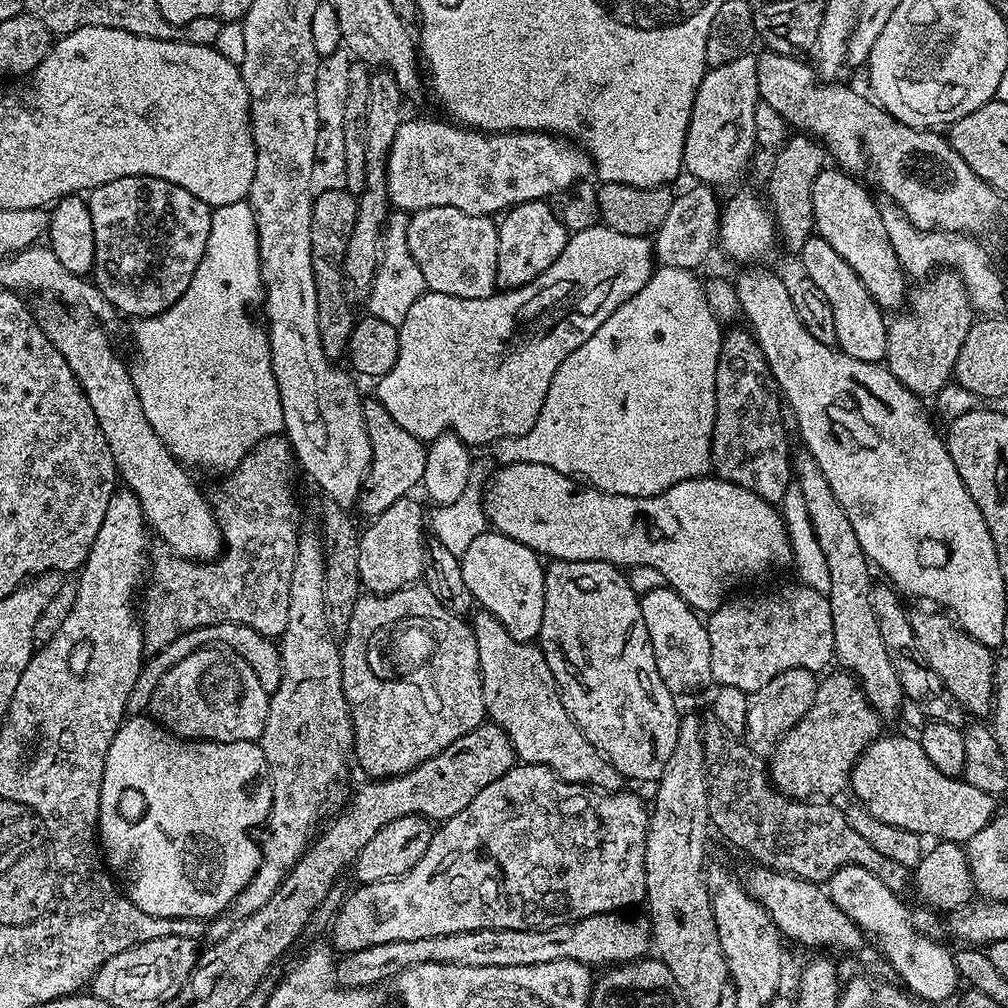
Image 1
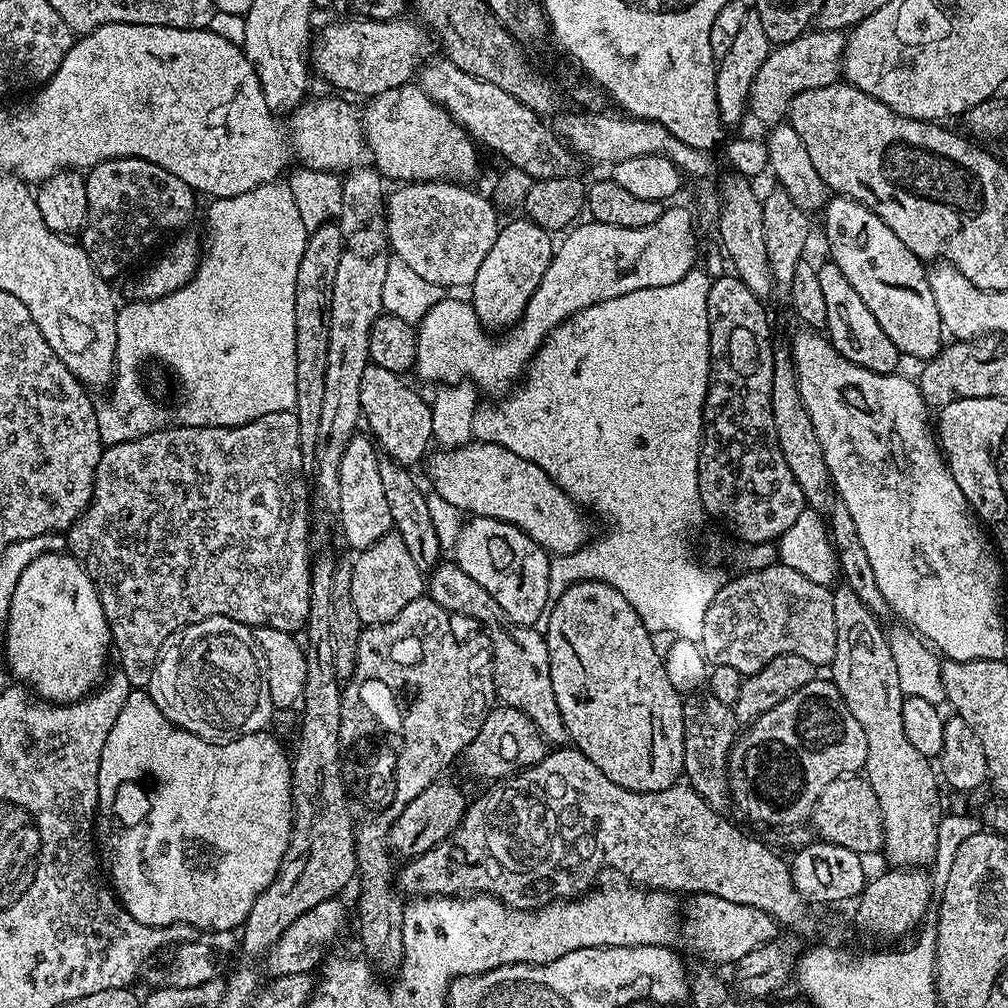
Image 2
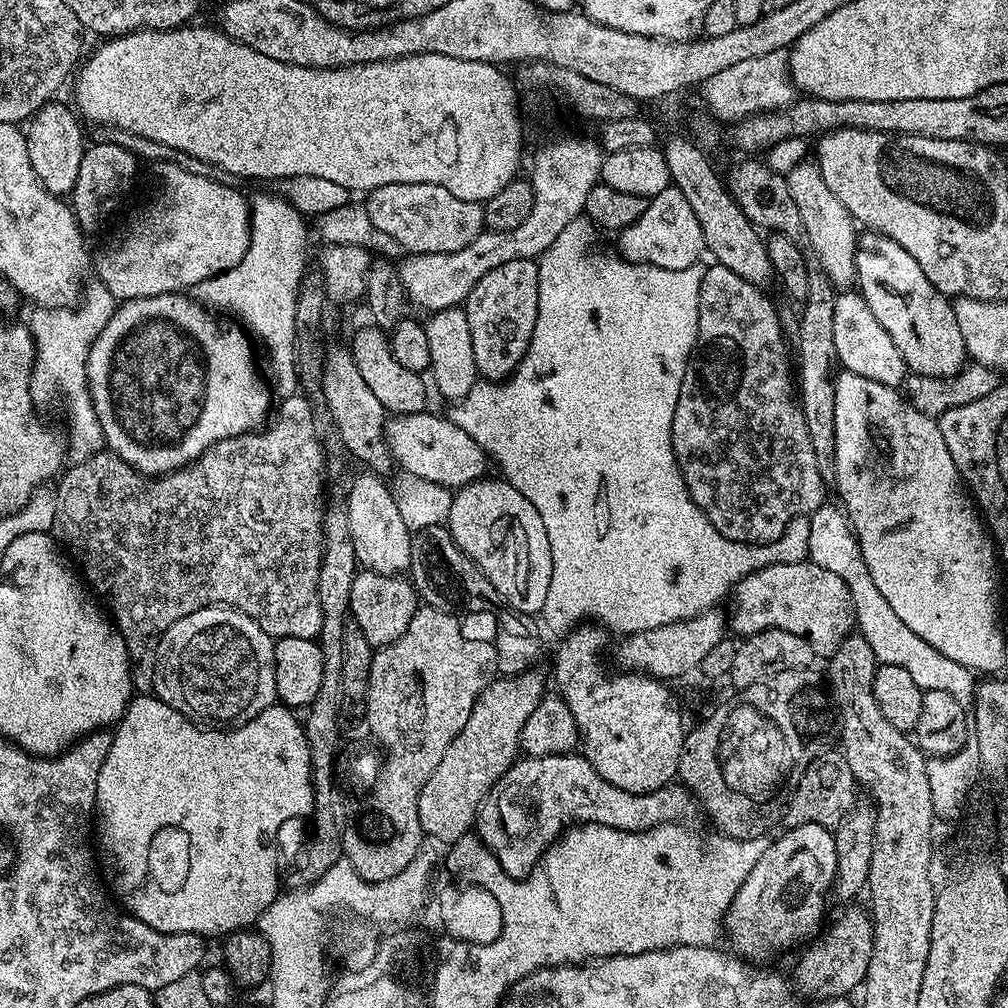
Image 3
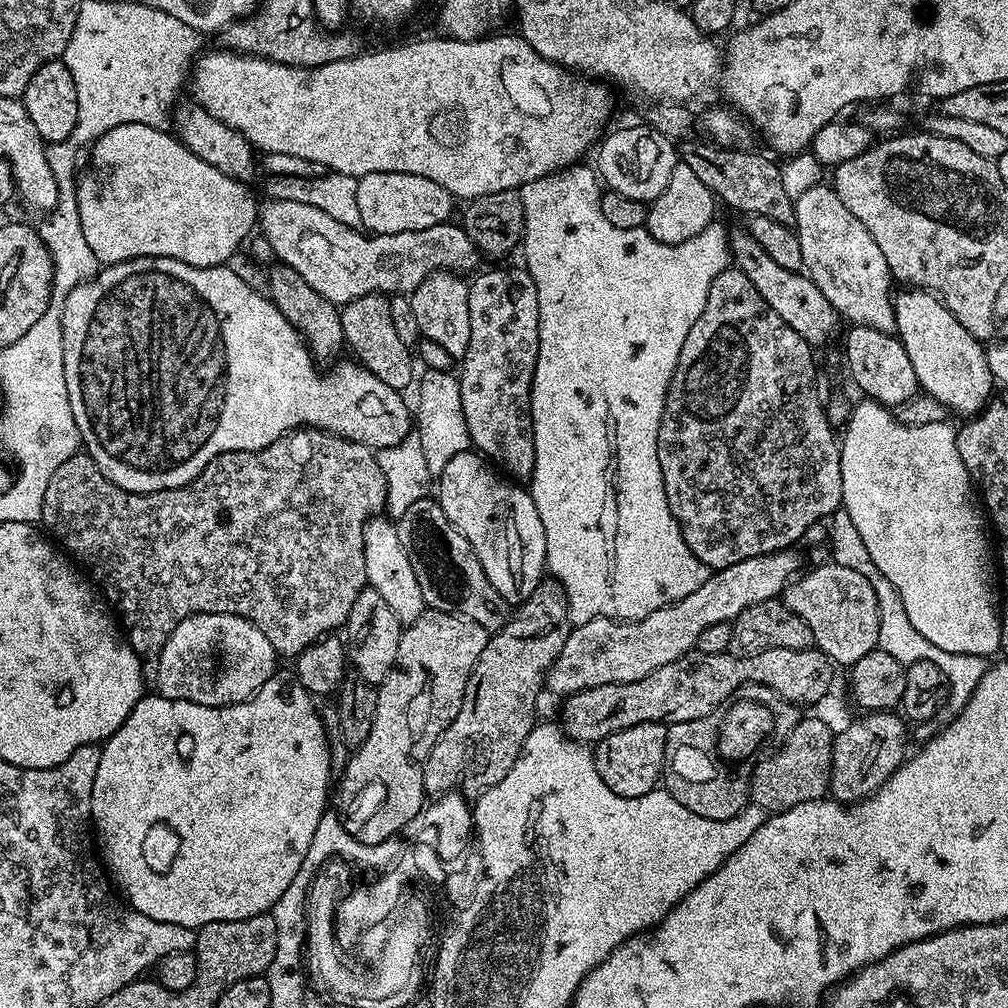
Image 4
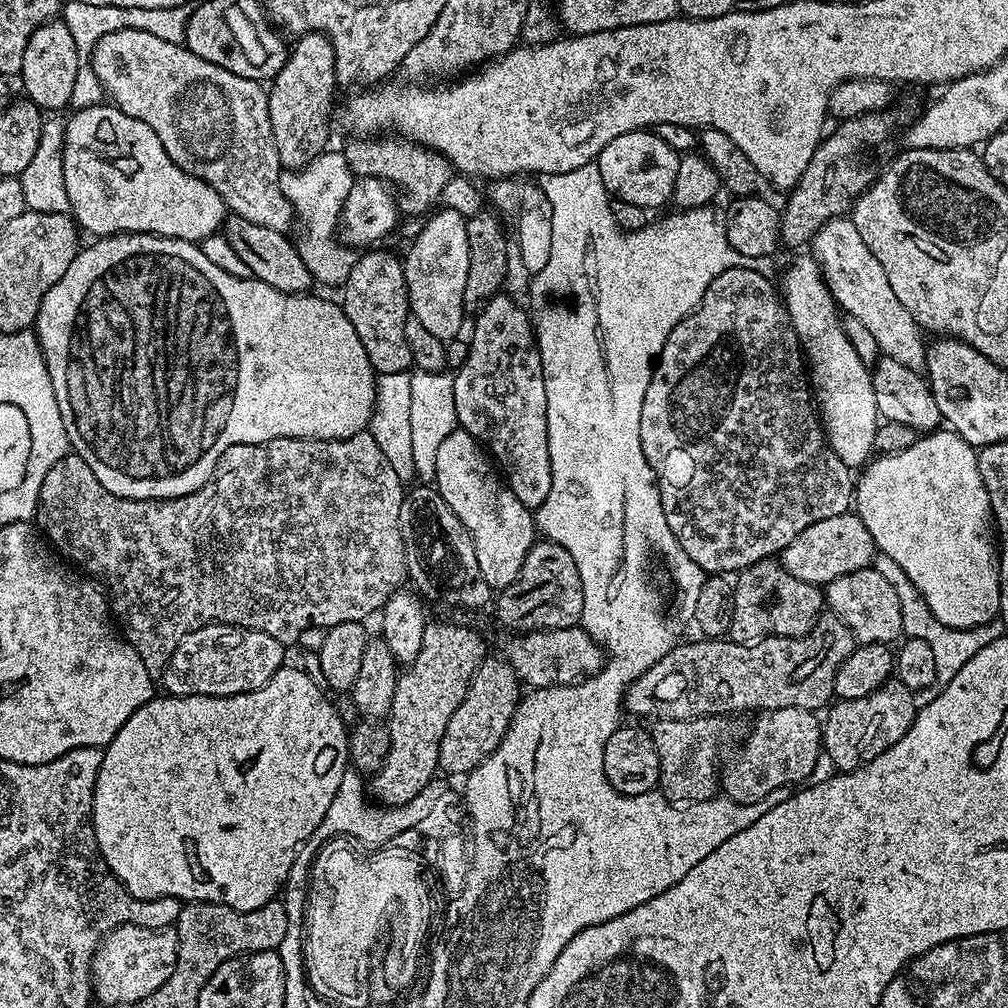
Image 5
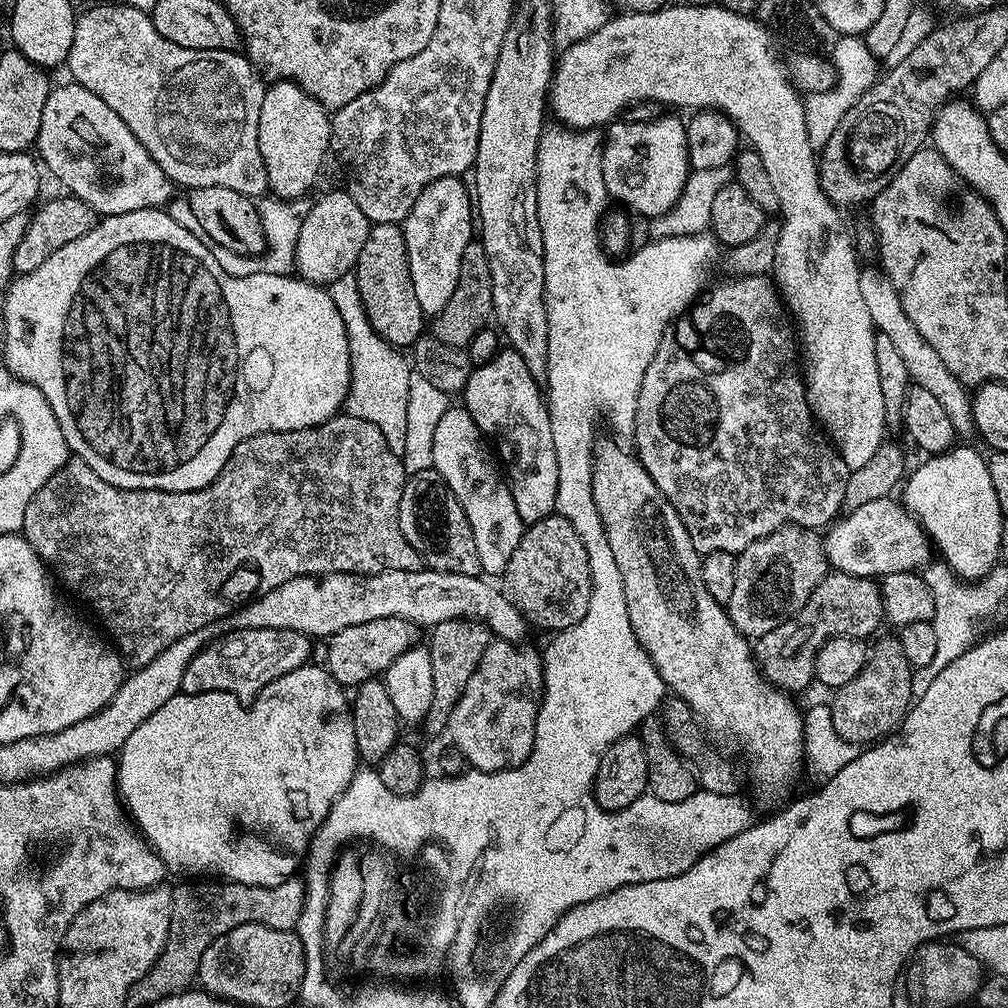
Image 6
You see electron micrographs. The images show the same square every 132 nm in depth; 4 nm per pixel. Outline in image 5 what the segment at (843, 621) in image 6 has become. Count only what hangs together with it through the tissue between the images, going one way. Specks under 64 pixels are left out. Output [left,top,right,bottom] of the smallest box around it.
[624,614,856,720]

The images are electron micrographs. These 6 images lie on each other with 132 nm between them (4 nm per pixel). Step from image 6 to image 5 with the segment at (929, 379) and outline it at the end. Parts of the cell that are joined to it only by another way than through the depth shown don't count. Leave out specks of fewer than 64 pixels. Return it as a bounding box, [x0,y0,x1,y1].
[810,219,928,373]

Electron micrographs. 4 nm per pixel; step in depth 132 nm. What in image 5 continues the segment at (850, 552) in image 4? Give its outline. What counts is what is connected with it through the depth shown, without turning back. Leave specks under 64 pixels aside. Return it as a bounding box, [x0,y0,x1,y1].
[874,555,1005,689]

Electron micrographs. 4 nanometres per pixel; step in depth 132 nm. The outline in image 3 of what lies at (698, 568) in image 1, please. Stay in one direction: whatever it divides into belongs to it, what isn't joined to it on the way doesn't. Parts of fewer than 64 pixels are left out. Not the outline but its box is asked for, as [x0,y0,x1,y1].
[386,410,490,490]

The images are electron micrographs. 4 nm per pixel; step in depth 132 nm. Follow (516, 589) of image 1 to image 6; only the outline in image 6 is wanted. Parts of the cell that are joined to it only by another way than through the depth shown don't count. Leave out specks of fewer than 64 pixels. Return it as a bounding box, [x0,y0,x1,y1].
[432,406,526,578]

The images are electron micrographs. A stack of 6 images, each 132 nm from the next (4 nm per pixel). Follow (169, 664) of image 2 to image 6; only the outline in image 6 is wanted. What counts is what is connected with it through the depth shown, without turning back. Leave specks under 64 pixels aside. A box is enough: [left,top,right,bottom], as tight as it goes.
[182,628,313,702]

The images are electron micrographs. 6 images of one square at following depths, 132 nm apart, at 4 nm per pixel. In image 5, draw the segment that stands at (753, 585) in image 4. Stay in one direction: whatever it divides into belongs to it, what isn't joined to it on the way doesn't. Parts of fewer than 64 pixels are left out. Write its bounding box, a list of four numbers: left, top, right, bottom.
[507,511,876,689]

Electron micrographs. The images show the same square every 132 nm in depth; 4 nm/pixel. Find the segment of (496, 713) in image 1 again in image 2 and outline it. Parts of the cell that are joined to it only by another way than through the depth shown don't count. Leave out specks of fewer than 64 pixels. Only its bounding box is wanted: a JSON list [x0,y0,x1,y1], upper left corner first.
[426,562,569,746]

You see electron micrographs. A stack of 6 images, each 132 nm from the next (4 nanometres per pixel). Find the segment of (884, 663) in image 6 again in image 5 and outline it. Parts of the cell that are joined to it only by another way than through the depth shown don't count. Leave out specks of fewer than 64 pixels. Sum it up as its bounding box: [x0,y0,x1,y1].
[821,678,918,772]

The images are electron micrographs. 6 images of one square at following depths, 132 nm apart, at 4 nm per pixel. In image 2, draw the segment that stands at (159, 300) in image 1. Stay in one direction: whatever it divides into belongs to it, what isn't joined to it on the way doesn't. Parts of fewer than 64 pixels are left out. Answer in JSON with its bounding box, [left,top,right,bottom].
[78,156,197,282]

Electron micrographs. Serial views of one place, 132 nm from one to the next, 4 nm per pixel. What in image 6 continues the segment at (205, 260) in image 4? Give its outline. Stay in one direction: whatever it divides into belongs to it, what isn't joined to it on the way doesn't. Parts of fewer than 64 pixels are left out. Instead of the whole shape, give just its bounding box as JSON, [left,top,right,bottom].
[34,82,174,217]

